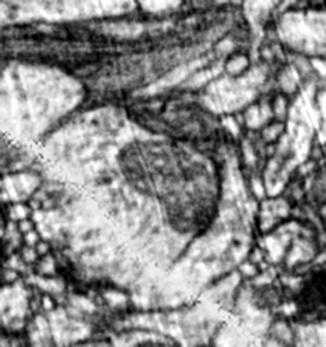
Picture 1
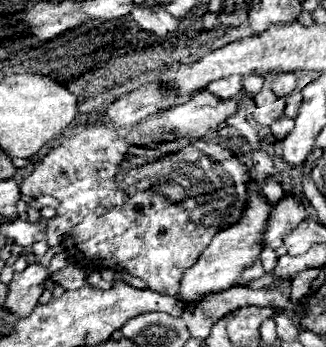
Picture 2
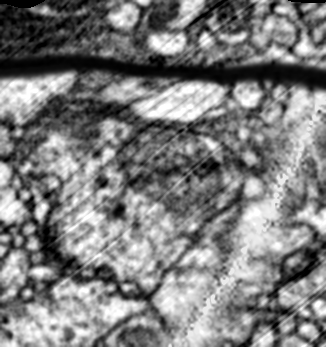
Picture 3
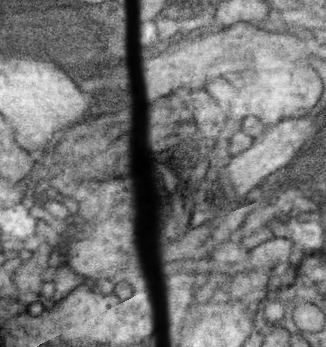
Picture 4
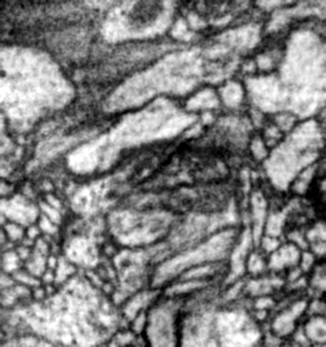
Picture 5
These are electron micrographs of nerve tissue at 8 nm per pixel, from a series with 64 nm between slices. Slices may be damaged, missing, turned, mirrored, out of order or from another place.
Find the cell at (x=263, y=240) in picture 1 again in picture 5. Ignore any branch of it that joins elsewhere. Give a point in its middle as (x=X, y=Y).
(x=321, y=237)

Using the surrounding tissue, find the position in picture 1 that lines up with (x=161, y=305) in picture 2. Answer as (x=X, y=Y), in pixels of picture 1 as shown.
(x=150, y=324)

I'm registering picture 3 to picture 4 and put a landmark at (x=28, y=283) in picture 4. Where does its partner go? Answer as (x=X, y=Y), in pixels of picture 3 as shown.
(x=20, y=267)

